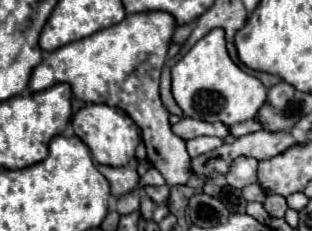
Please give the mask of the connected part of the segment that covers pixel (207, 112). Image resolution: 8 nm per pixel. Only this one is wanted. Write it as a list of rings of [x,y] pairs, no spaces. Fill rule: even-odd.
[[[221,28],[203,36],[173,68],[171,68],[171,92],[177,106],[187,118],[203,122],[223,122],[233,126],[255,118],[257,110],[267,98],[267,88],[253,76],[245,74],[227,54],[225,32]]]

